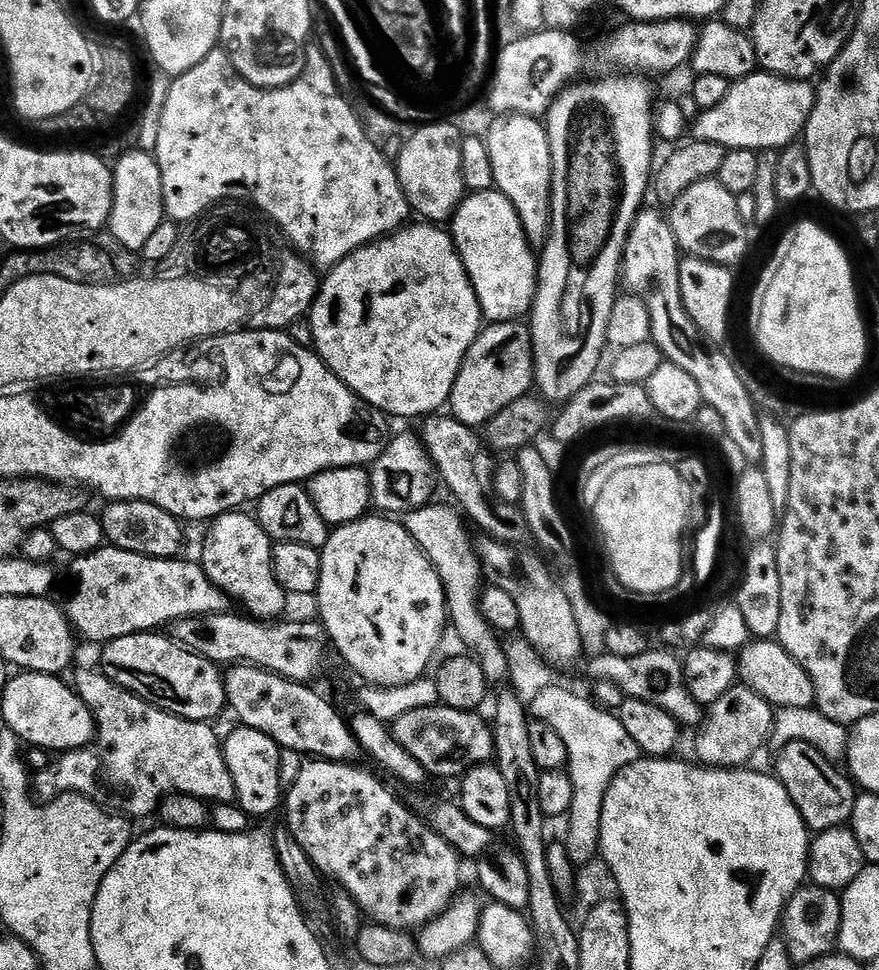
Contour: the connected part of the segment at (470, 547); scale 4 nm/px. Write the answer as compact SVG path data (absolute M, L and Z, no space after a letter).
M431 503L421 508L412 508L403 517L404 528L420 544L420 548L431 558L433 566L443 580L444 592L447 594L449 619L461 642L479 661L489 685L509 679L511 668L503 641L496 638L496 630L482 612L480 595L482 586L482 570L484 563L473 540L462 520L463 515L450 506Z

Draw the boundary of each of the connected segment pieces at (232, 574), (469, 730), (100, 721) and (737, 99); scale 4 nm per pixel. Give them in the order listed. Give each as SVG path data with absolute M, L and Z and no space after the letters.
M247 511L227 512L211 521L208 540L212 544L228 544L228 552L237 560L223 560L216 552L208 552L202 559L202 567L216 587L233 601L241 600L247 611L256 618L280 618L290 600L289 593L281 586L272 569L274 541L268 531L260 525L255 515L247 516Z
M431 704L410 710L391 721L390 735L396 739L398 746L402 746L402 750L406 750L406 754L413 756L433 777L459 777L465 770L487 765L493 759L493 733L488 724L484 725L480 714L476 710L467 712L446 704Z
M103 671L84 672L78 683L80 697L92 709L98 731L95 740L87 748L63 753L53 772L45 771L40 782L40 792L45 801L52 801L59 793L88 790L91 784L109 788L124 803L123 811L129 817L148 816L161 807L162 801L172 793L196 796L205 802L232 802L237 799L235 780L228 769L221 737L216 737L211 723L203 720L187 720L166 712L163 708L143 700L127 688L121 688L115 680L109 680Z
M757 70L745 80L735 81L729 87L728 97L718 107L699 113L694 124L695 139L720 144L726 150L748 148L754 153L767 149L783 150L801 139L816 108L817 95L815 83Z

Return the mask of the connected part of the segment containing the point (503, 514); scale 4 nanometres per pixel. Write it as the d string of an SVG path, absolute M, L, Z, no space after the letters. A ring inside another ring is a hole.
M433 414L423 419L422 438L439 479L448 486L455 498L464 506L463 511L474 518L487 532L501 543L519 544L529 539L526 516L515 503L499 503L495 514L486 506L486 496L492 488L498 460L477 429L472 429L446 414ZM480 435L480 437L478 436Z

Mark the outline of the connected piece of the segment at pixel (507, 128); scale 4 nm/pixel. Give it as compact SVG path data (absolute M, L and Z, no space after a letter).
M513 113L505 120L507 121L498 130L497 156L494 156L495 162L496 158L500 162L494 162L492 166L497 182L495 185L515 201L529 239L540 242L545 239L544 234L550 222L554 186L554 150L549 129L546 126L544 128L544 122L539 117L530 115Z

